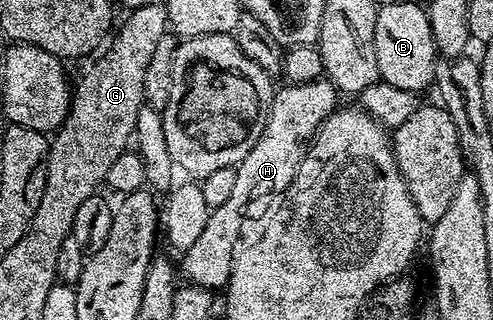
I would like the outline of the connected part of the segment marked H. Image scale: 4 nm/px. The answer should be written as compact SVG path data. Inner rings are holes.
M326 79L311 81L305 85L285 84L285 89L275 94L272 110L268 116L258 143L235 166L238 180L234 186L234 195L222 203L222 207L212 210L210 219L194 247L183 250L184 262L178 269L185 282L198 285L209 291L223 290L230 279L232 260L236 250L236 241L240 238L242 227L253 217L263 217L271 213L274 206L288 192L294 175L302 163L304 154L320 124L337 108L338 90Z

